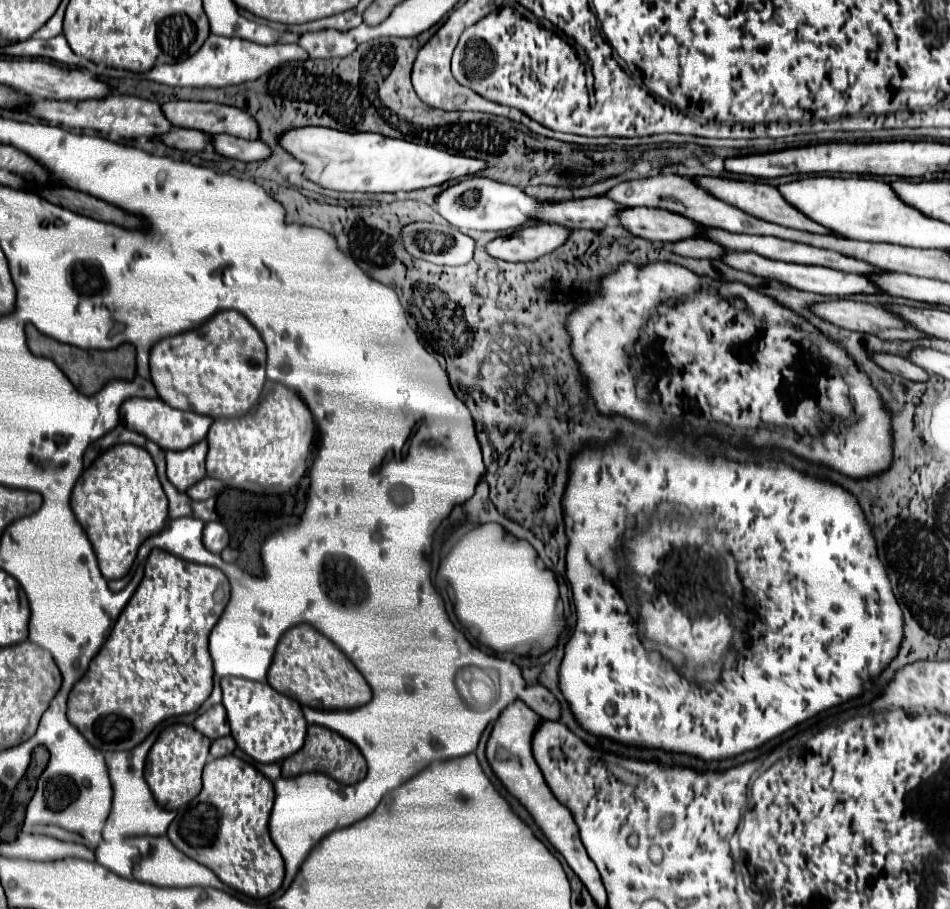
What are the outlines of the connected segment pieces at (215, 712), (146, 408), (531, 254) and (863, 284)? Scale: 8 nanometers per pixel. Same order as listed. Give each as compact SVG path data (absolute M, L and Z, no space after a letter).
M222 704L212 706L210 710L206 710L204 714L200 714L194 720L194 728L198 732L202 732L204 736L208 736L210 740L216 740L220 736L228 736L230 726L228 726L228 720L226 720L226 708Z
M128 398L120 406L120 414L122 414L122 424L128 430L140 432L148 440L154 440L162 450L184 450L184 448L204 440L210 424L212 424L212 418L196 414L196 412L184 412L184 410L170 408L160 398Z
M534 224L510 232L508 236L498 236L490 240L484 252L496 260L530 262L558 248L568 238L568 234L568 228L556 224Z
M728 252L728 254L720 256L720 262L730 266L730 268L736 268L736 270L742 270L742 272L766 278L766 280L776 280L776 282L788 284L792 288L806 290L806 292L816 292L816 294L824 294L824 296L842 298L842 296L860 294L860 292L866 292L866 294L880 292L866 276L860 276L860 274L848 274L848 272L840 272L840 270L832 270L832 268L824 268L824 266L804 266L804 264L776 262L776 260L768 260L768 258L764 258L760 254L754 254L754 252Z

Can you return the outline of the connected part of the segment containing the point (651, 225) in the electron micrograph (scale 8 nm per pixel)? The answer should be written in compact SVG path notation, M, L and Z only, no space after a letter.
M624 208L624 212L616 212L616 222L622 228L628 228L628 232L632 232L634 236L644 236L646 240L652 242L674 242L674 240L682 240L682 238L696 238L700 224L694 220L688 220L684 216L672 214L668 210L658 210L658 208Z

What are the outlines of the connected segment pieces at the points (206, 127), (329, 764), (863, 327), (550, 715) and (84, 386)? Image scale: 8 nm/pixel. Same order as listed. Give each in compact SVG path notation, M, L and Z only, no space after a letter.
M176 100L162 104L162 112L176 128L190 128L206 134L230 134L244 140L258 138L258 126L252 116L234 106Z
M308 726L306 732L306 742L300 748L300 752L292 754L292 760L282 760L282 774L284 776L298 776L302 772L322 772L328 774L330 778L338 780L340 784L356 784L366 776L366 760L360 754L360 750L356 748L356 744L352 744L350 740L346 740L344 736L340 736L338 732L332 732L324 726Z
M826 300L812 304L810 312L834 326L874 334L882 340L914 340L926 336L916 328L910 328L894 314L886 312L882 306L872 306L864 302Z
M540 684L526 686L520 692L520 700L524 700L542 718L558 720L558 716L560 716L560 704L558 704L558 700L546 688L542 688Z
M26 324L26 338L28 338L28 348L32 354L36 356L46 356L50 360L56 362L56 366L70 378L70 382L76 386L78 392L82 394L96 394L108 380L112 378L122 378L122 380L132 380L136 376L136 354L134 354L134 346L132 344L122 344L114 350L108 350L108 354L104 350L80 350L68 344L62 344L54 338L44 336L42 332L36 330L34 324Z

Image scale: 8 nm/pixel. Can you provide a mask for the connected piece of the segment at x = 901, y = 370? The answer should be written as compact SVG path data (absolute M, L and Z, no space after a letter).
M880 352L872 354L870 358L880 368L884 368L884 370L888 370L892 374L898 374L902 378L908 378L908 380L928 380L928 374L922 368L914 366L908 358L894 356L894 354L880 354Z

